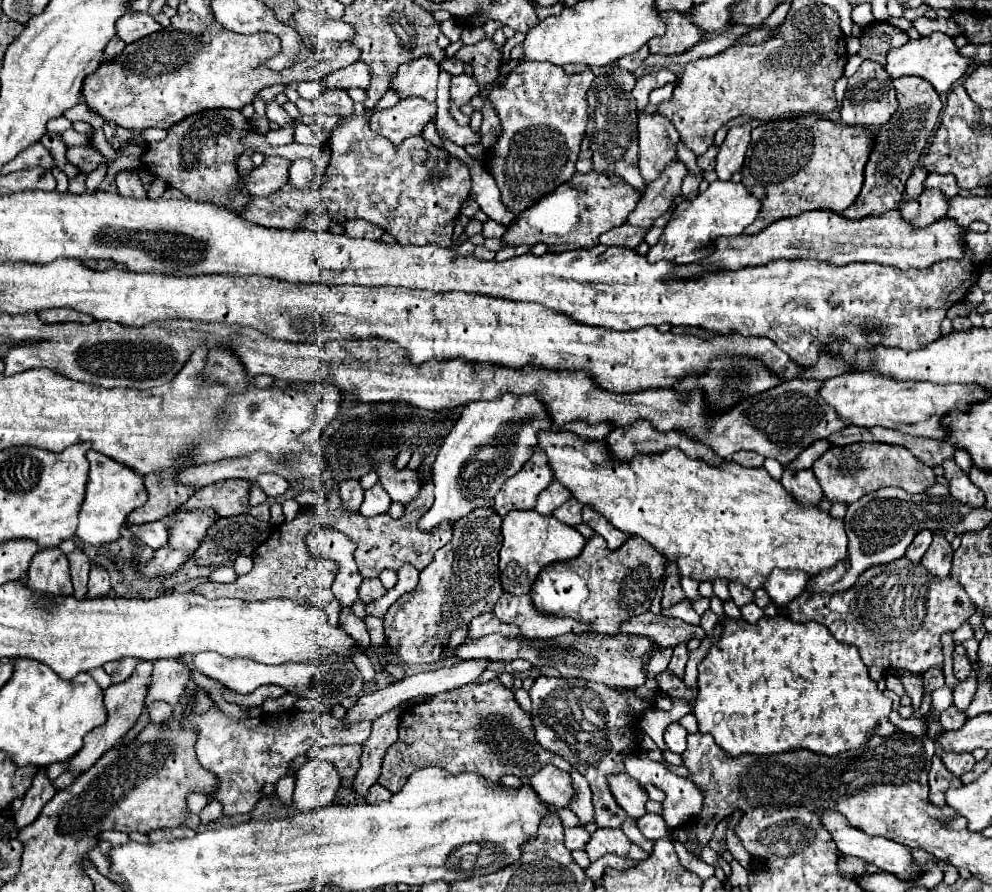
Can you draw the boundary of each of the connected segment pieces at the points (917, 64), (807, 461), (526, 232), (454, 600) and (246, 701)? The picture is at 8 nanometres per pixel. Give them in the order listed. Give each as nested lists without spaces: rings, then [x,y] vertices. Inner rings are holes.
[[[935,32],[931,36],[925,36],[921,40],[911,40],[907,42],[905,46],[901,48],[893,48],[889,54],[887,54],[887,70],[889,70],[889,76],[921,76],[925,78],[927,82],[933,84],[933,88],[939,92],[939,94],[945,94],[953,88],[953,84],[965,76],[967,68],[971,66],[973,62],[965,56],[959,54],[959,48],[955,46],[953,38],[941,34],[941,32]]]
[[[827,440],[813,442],[803,454],[799,454],[799,458],[793,458],[793,460],[791,460],[791,466],[785,466],[785,468],[793,468],[793,470],[797,470],[797,468],[811,468],[813,462],[815,462],[821,454],[825,454],[827,450],[829,450]]]
[[[593,170],[587,174],[575,172],[569,182],[555,188],[535,206],[519,214],[519,218],[509,226],[503,240],[507,242],[507,246],[533,246],[537,242],[545,242],[551,252],[593,248],[597,246],[597,238],[603,232],[621,226],[627,220],[629,212],[633,212],[639,198],[639,190],[631,190],[631,186],[627,186],[623,178],[615,178],[615,174],[595,174]],[[575,184],[583,184],[587,186],[587,190],[579,192]]]
[[[481,506],[479,510],[473,510],[473,514],[467,514],[467,518],[461,518],[453,524],[453,540],[439,548],[433,556],[433,562],[419,572],[419,584],[413,592],[403,594],[395,604],[389,606],[387,614],[383,616],[385,624],[385,638],[393,652],[401,658],[403,664],[429,664],[439,660],[443,648],[449,642],[449,634],[459,626],[467,628],[469,622],[483,614],[491,612],[503,594],[501,582],[499,582],[499,546],[501,546],[501,516],[495,514],[495,510]]]
[[[267,684],[267,686],[261,686],[259,690],[255,690],[255,692],[251,692],[251,694],[235,694],[233,690],[227,690],[225,686],[223,686],[223,698],[227,700],[227,702],[237,702],[239,706],[249,706],[249,708],[259,708],[267,698],[279,698],[279,696],[283,696],[285,694],[285,690],[283,688],[279,688],[279,686],[271,686],[271,684]]]

